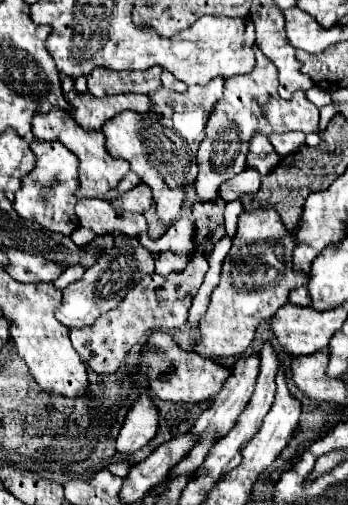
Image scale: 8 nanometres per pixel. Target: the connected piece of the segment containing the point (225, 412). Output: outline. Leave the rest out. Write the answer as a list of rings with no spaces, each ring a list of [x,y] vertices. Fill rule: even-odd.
[[[252,354],[248,358],[240,358],[236,360],[234,368],[232,368],[232,376],[230,376],[230,382],[226,382],[226,386],[222,388],[222,392],[214,398],[212,406],[208,410],[202,412],[202,416],[196,420],[192,432],[200,434],[202,440],[194,446],[194,450],[172,470],[172,476],[174,478],[176,474],[182,474],[182,472],[194,472],[206,458],[206,454],[210,452],[210,446],[214,446],[214,442],[226,434],[226,430],[230,430],[230,426],[234,426],[234,422],[238,420],[238,416],[242,414],[242,410],[246,408],[252,392],[254,392],[254,384],[256,384],[256,378],[258,378],[258,372],[260,372],[260,356],[258,354]]]

